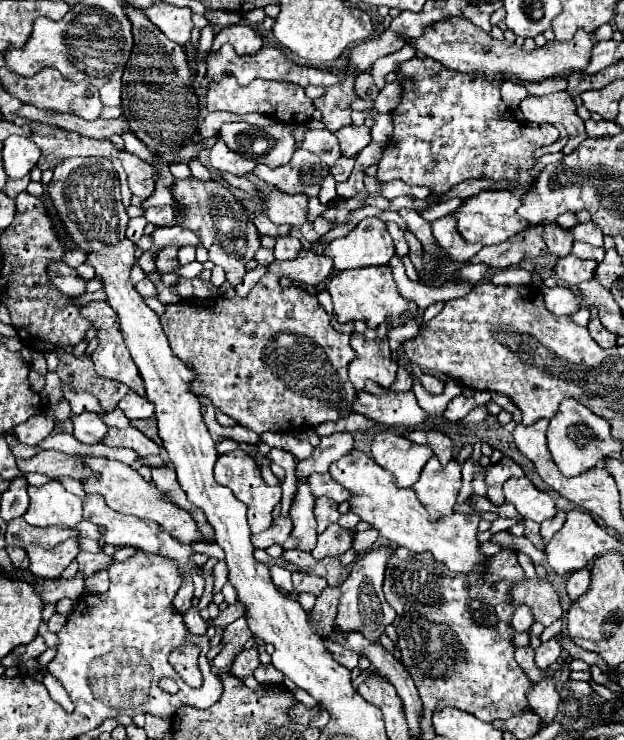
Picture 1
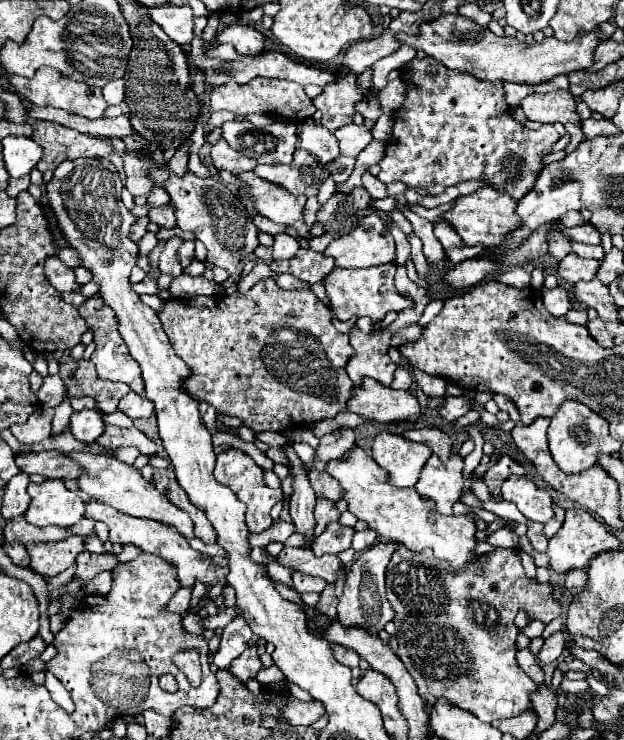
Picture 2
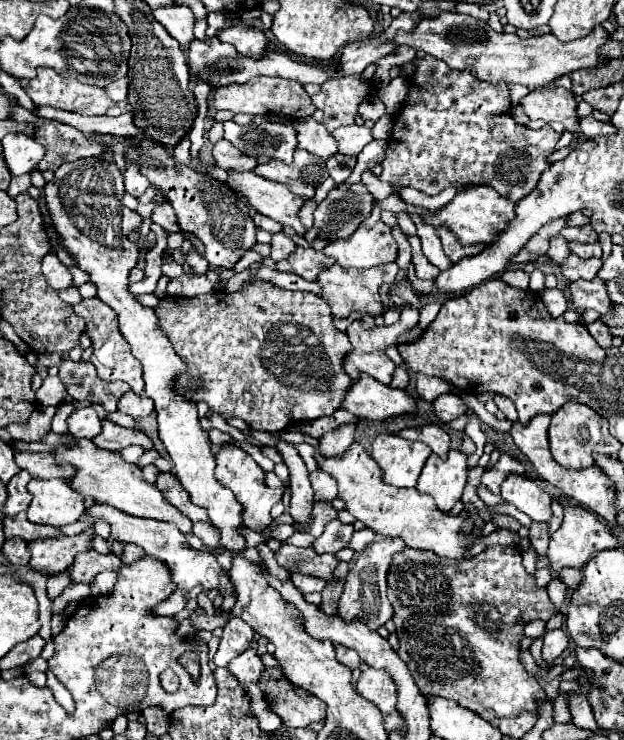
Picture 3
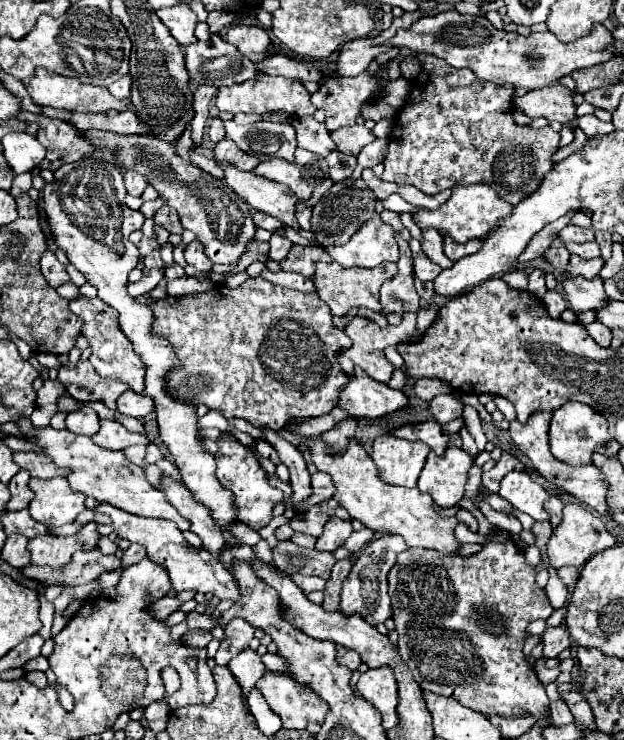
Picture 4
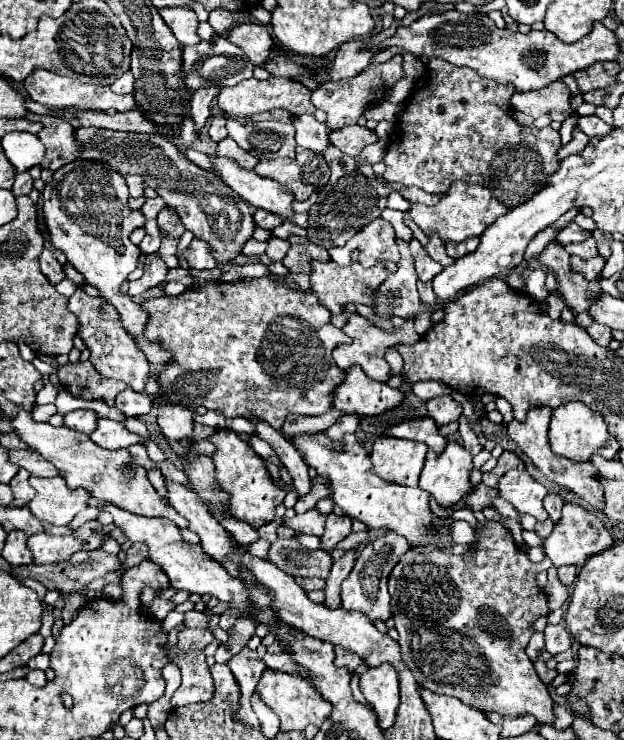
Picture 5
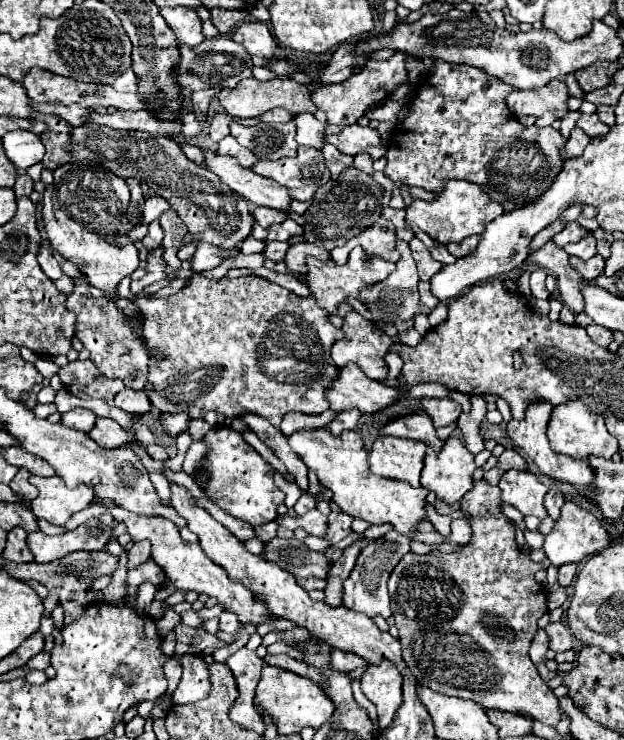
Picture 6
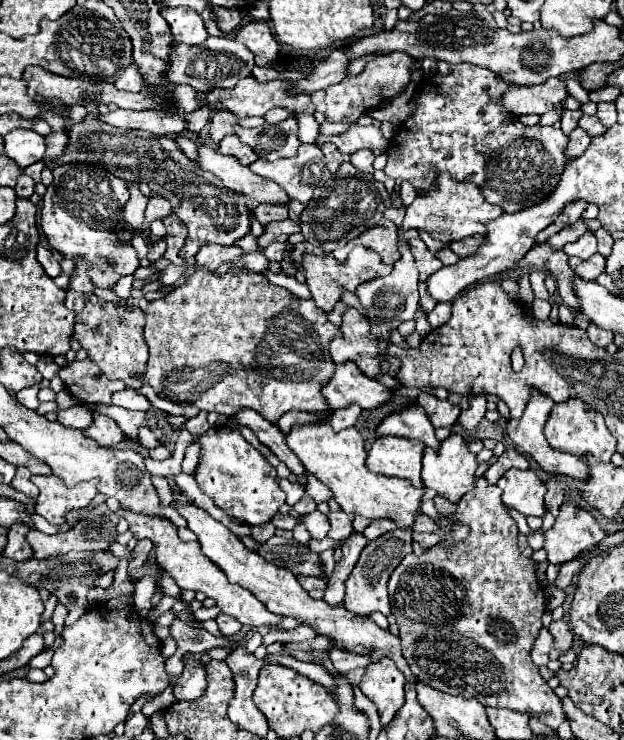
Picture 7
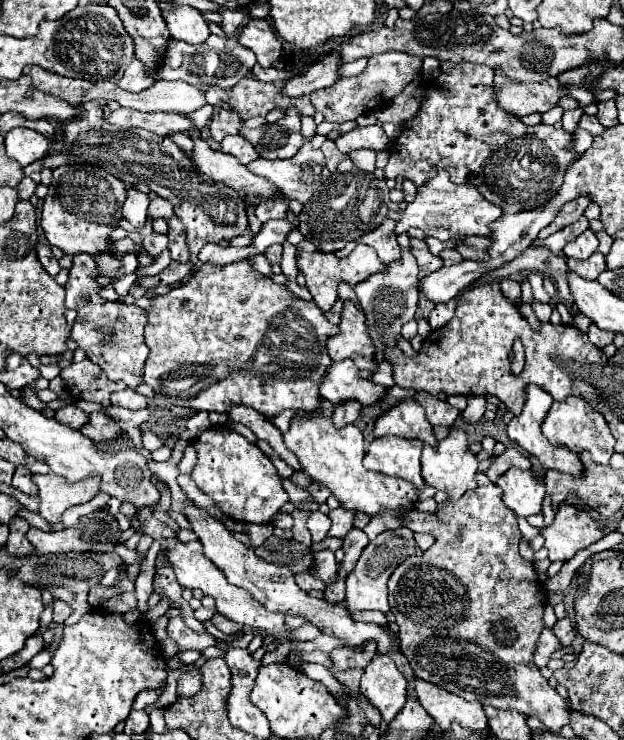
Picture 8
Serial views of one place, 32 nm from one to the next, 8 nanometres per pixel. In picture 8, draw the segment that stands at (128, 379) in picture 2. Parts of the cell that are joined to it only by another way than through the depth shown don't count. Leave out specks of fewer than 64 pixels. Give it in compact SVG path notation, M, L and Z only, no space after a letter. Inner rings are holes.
M76 254L66 284L66 306L78 312L70 338L86 352L86 358L106 372L110 380L124 380L128 388L136 388L142 382L142 368L148 358L148 346L144 344L146 310L102 298L102 286L96 276L96 264L90 254Z

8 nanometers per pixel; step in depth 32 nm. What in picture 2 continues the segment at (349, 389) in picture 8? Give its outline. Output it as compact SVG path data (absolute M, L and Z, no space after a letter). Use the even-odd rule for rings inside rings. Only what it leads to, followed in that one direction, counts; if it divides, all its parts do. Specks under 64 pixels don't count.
M364 378L362 386L356 386L352 390L350 402L346 406L350 412L376 422L414 422L422 414L416 396L406 390L378 386L378 382L374 382L372 378Z

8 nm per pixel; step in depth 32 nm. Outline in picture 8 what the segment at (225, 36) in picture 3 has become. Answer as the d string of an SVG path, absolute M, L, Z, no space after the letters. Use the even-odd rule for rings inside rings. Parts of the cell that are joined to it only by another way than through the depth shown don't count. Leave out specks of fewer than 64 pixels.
M268 18L250 20L242 28L238 42L256 54L256 60L260 66L272 66L282 58L282 52L284 52L282 40L276 36L272 22Z

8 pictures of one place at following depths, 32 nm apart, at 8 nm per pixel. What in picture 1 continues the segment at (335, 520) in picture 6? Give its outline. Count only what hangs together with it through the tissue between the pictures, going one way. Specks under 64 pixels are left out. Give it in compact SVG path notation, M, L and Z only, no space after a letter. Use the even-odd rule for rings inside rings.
M330 524L320 536L318 542L312 550L314 558L324 558L324 556L340 556L352 548L352 530L342 528L340 524Z

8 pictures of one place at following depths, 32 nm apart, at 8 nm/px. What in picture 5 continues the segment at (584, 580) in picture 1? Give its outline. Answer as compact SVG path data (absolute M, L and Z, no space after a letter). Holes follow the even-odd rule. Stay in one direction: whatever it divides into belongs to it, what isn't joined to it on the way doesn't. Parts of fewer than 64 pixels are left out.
M562 566L562 568L558 568L558 578L560 578L560 582L564 586L572 586L576 576L578 576L578 568L576 566Z

